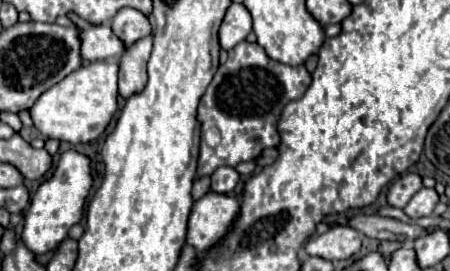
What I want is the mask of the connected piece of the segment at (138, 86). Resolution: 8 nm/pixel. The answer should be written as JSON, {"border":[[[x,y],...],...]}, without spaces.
{"border":[[[144,37],[136,41],[128,51],[124,51],[118,73],[120,97],[128,99],[130,95],[136,95],[146,87],[146,63],[150,51],[152,51],[152,37]]]}

